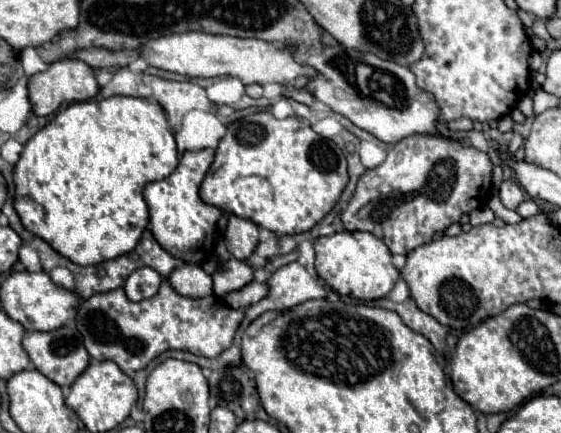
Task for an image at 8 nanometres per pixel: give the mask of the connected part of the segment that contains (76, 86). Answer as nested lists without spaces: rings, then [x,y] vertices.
[[[59,59],[49,65],[47,71],[41,71],[29,79],[29,99],[35,115],[45,117],[55,113],[63,103],[73,101],[89,101],[99,93],[99,83],[95,79],[95,71],[79,61],[79,59]]]

